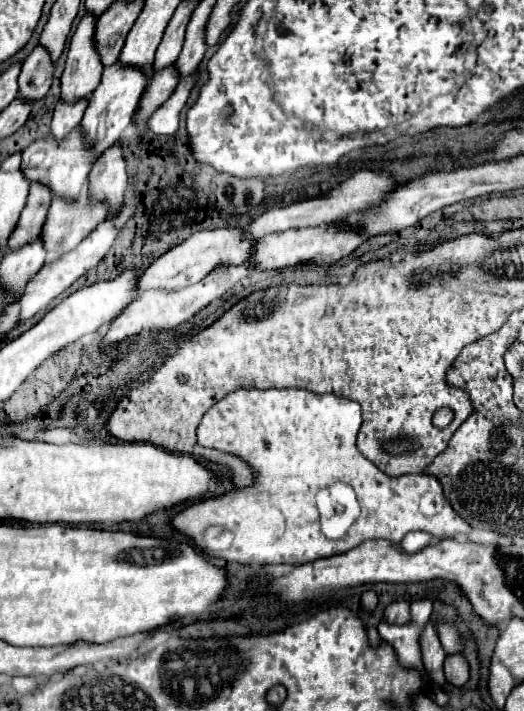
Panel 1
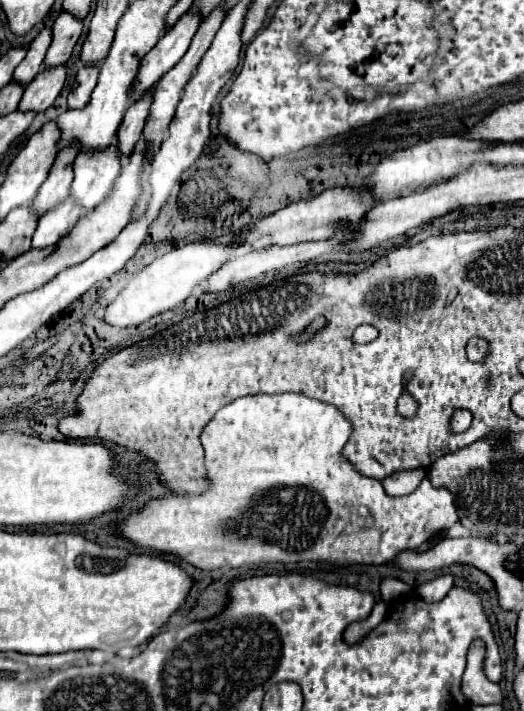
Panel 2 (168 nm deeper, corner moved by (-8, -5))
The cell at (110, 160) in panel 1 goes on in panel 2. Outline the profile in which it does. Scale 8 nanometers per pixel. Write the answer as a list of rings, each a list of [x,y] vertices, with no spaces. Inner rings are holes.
[[[147,93],[141,97],[137,103],[133,103],[121,121],[121,127],[117,131],[117,143],[119,143],[119,155],[123,159],[129,159],[135,151],[135,143],[141,141],[141,131],[145,125],[145,119],[149,115],[149,105],[151,105],[151,95]]]

